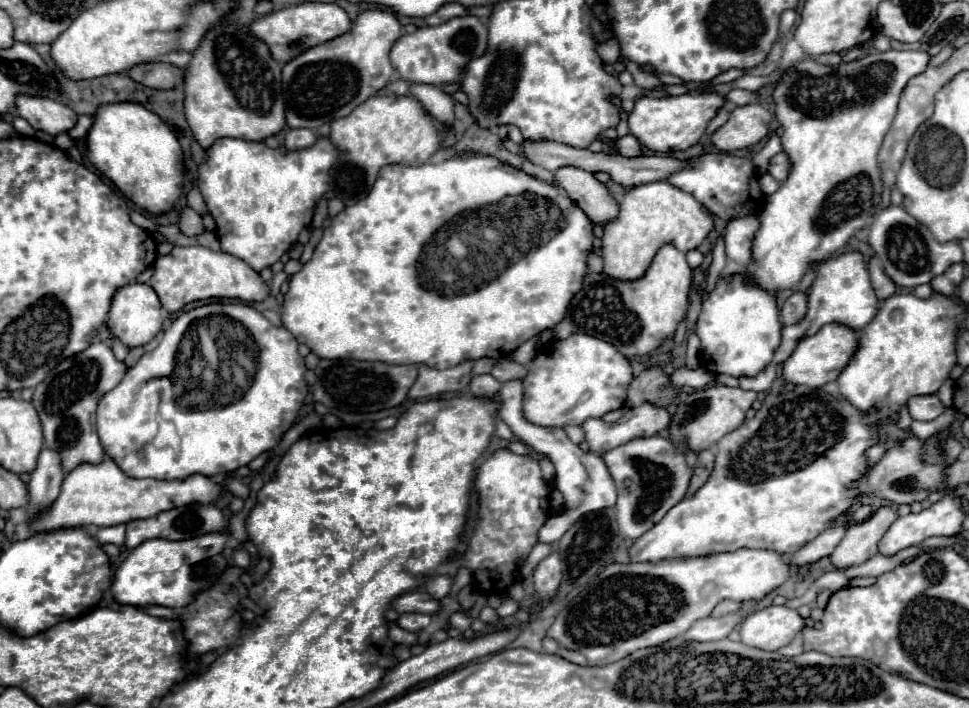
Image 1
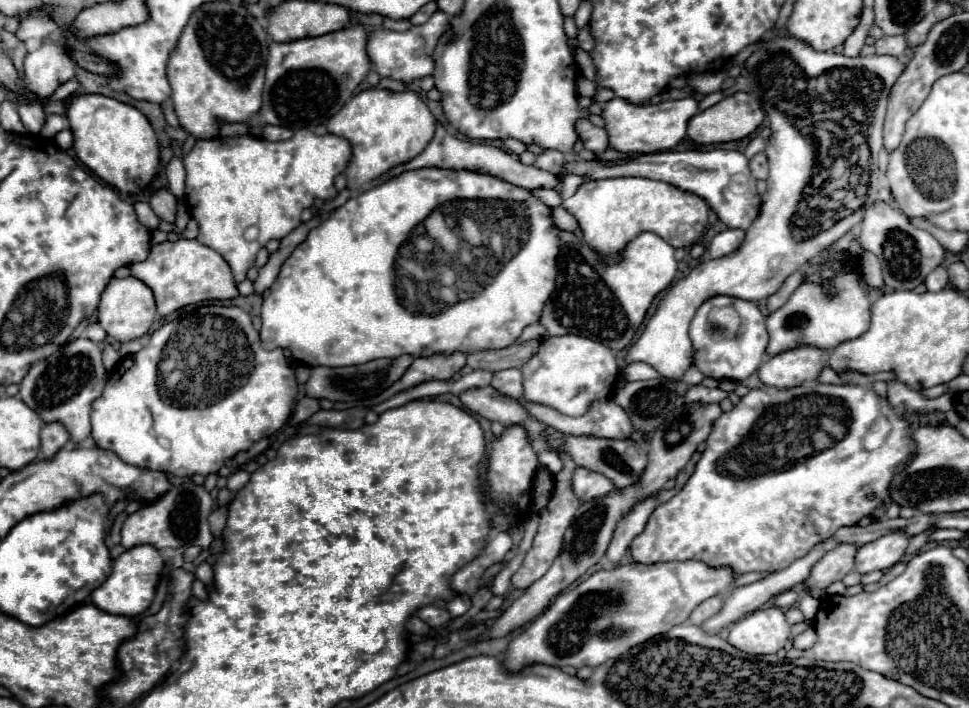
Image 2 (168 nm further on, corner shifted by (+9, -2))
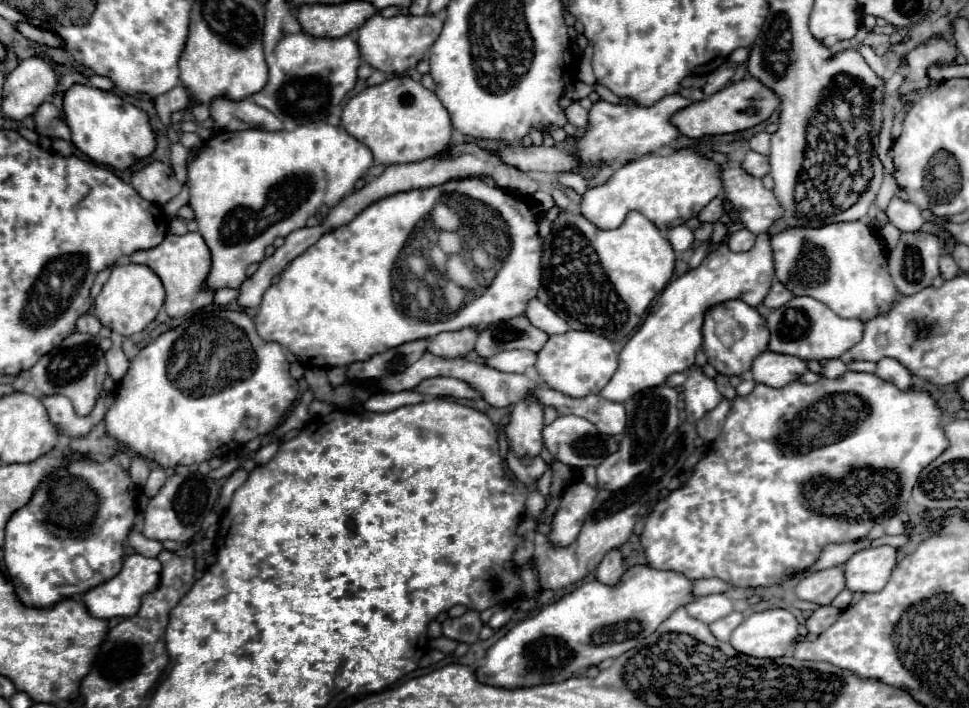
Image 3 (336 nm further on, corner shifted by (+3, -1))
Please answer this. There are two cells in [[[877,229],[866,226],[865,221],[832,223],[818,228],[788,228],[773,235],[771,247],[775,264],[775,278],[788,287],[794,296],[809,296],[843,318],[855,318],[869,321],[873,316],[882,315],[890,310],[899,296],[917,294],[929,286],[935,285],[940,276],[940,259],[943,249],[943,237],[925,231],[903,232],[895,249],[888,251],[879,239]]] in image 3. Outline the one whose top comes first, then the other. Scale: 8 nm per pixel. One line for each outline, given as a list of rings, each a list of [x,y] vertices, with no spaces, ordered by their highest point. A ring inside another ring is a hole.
[[[865,221],[832,223],[818,228],[788,228],[773,235],[771,247],[775,264],[775,278],[788,287],[794,296],[809,296],[843,318],[869,321],[873,316],[890,310],[899,298],[888,269],[888,250],[879,239],[877,229],[866,226]]]
[[[925,231],[903,232],[895,249],[888,252],[889,274],[897,287],[899,296],[911,296],[917,294],[929,286],[935,285],[940,276],[940,259],[946,249],[943,249],[943,237],[935,233]]]

